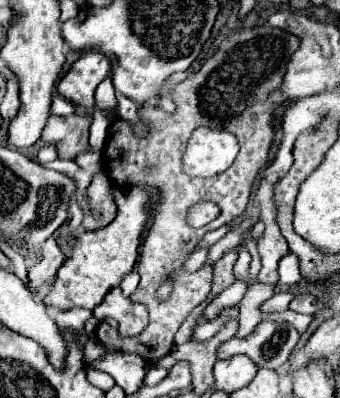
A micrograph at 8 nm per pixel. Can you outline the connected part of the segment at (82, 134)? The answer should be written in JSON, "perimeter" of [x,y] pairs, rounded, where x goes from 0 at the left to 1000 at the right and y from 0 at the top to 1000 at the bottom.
{"perimeter":[[[209,286],[209,291],[144,291],[121,347],[162,362],[174,397],[221,397],[232,382],[262,372],[262,317],[268,291]]]}

